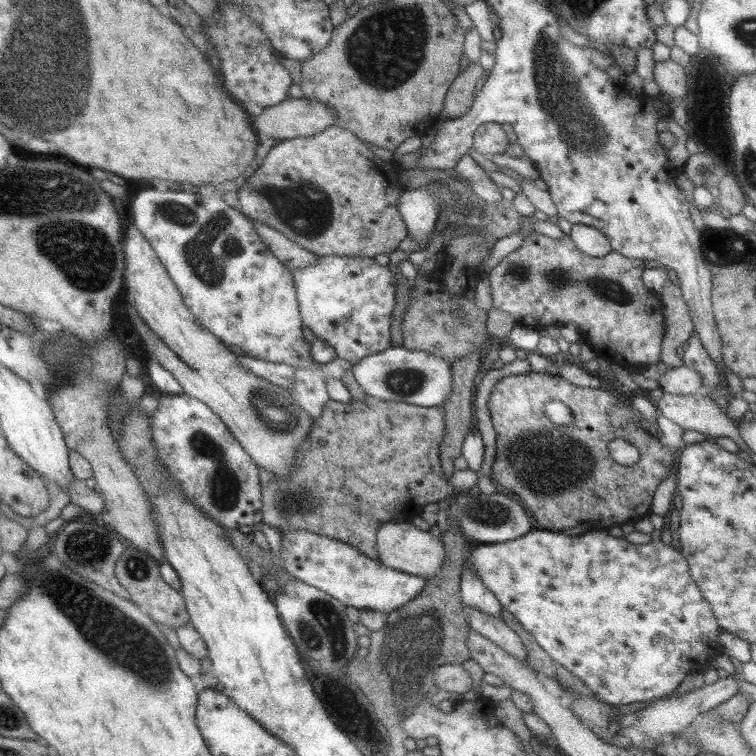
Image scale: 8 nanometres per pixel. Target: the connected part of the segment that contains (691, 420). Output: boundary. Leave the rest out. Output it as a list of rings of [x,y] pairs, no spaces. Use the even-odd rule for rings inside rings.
[[[704,393],[663,394],[653,401],[661,416],[669,419],[683,430],[696,430],[708,439],[719,436],[731,438],[741,448],[741,437],[737,426],[733,425],[725,413]]]

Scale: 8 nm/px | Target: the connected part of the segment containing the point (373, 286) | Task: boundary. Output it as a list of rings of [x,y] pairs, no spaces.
[[[249,218],[255,234],[265,246],[291,271],[295,295],[297,298],[301,324],[307,326],[313,336],[324,340],[334,348],[337,358],[343,358],[351,365],[359,362],[363,356],[389,348],[391,311],[395,304],[396,274],[389,271],[389,266],[381,266],[373,258],[361,256],[318,256],[301,248],[295,242],[285,238],[278,230],[267,224]]]

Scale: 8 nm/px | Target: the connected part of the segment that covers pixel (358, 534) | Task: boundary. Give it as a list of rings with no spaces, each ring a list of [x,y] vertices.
[[[366,397],[363,401],[351,399],[351,402],[345,404],[327,400],[323,404],[323,410],[319,414],[319,418],[315,418],[307,437],[303,444],[299,446],[299,451],[295,455],[295,465],[291,469],[291,473],[287,473],[285,477],[273,475],[265,469],[259,469],[259,484],[261,486],[260,500],[262,503],[261,513],[263,523],[276,530],[307,530],[314,534],[322,535],[326,538],[334,539],[346,543],[348,546],[353,546],[358,551],[361,551],[365,556],[378,561],[378,554],[375,550],[376,532],[384,524],[384,522],[411,522],[415,517],[418,517],[422,508],[427,503],[438,503],[441,500],[451,498],[455,494],[453,485],[443,477],[443,469],[440,465],[440,444],[443,436],[444,412],[441,406],[439,407],[420,407],[411,403],[397,401],[382,401],[375,397]]]

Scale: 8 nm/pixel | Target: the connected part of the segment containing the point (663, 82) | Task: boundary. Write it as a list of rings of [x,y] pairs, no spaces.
[[[669,59],[665,62],[656,62],[652,73],[660,94],[683,101],[686,94],[684,68]]]

